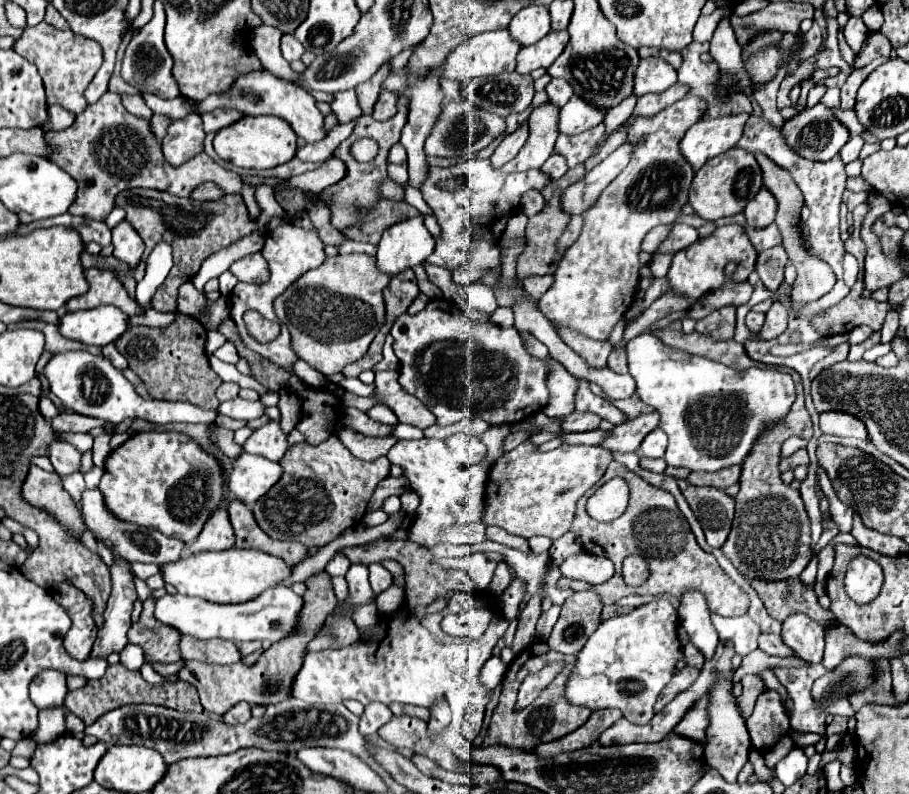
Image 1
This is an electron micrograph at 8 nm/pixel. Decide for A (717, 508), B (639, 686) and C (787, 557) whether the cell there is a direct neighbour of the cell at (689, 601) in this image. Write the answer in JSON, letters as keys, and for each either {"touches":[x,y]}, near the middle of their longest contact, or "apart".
{"A":"apart","B":{"touches":[678,616]},"C":"apart"}

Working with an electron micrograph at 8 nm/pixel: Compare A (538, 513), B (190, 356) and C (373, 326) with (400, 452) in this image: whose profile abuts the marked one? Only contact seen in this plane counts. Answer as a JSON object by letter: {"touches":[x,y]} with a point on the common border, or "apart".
{"A":{"touches":[483,500]},"B":"apart","C":"apart"}

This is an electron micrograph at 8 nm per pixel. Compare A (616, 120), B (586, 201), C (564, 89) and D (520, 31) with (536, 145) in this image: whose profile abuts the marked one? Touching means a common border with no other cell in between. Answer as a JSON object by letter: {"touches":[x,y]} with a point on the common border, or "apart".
{"A":"apart","B":"apart","C":{"touches":[554,104]},"D":"apart"}

